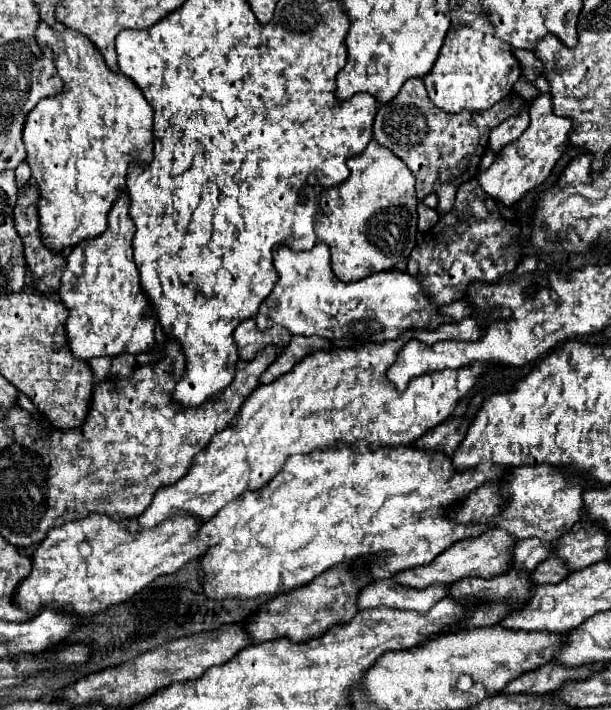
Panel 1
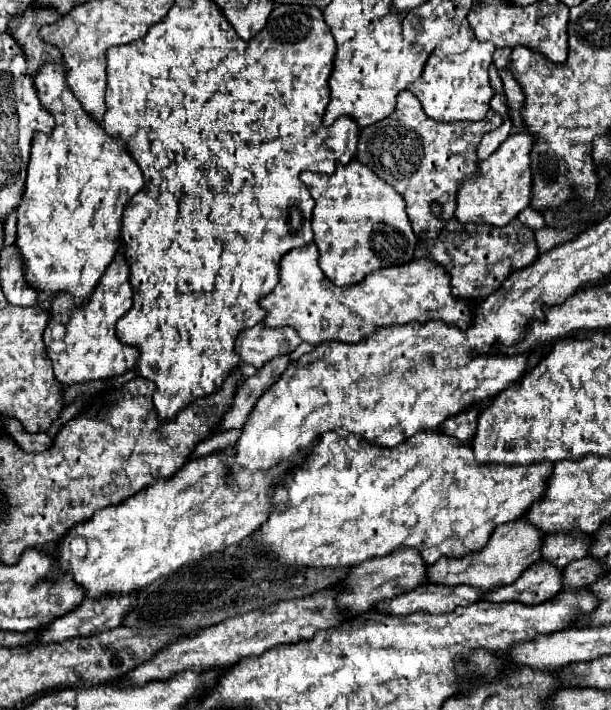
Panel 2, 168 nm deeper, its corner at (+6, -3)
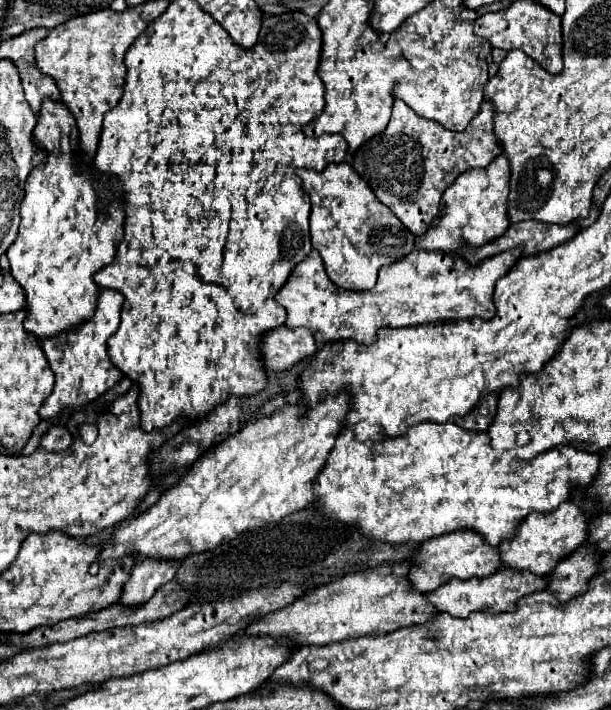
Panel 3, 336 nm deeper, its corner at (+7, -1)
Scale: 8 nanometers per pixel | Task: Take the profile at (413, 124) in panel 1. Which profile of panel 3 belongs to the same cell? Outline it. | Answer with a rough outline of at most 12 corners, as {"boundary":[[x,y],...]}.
{"boundary":[[395,100],[351,166],[415,236],[501,154],[493,104],[457,134]]}

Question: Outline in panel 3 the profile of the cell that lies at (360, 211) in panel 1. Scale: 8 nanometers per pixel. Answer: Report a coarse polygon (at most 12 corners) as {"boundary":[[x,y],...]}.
{"boundary":[[349,166],[297,170],[313,248],[345,290],[415,238]]}

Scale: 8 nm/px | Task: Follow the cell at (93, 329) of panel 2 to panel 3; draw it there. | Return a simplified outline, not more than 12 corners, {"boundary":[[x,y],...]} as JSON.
{"boundary":[[101,290],[95,314],[41,338],[55,388],[43,420],[79,408],[123,372],[107,354],[125,298]]}

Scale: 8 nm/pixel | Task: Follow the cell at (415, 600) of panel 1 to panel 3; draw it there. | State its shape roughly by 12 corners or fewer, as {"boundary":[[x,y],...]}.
{"boundary":[[499,570],[425,596],[439,612],[513,610],[545,578]]}

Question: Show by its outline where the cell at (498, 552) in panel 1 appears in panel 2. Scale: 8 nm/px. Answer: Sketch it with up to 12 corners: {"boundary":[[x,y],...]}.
{"boundary":[[500,524],[484,550],[440,558],[430,582],[512,584],[540,560],[544,532]]}

